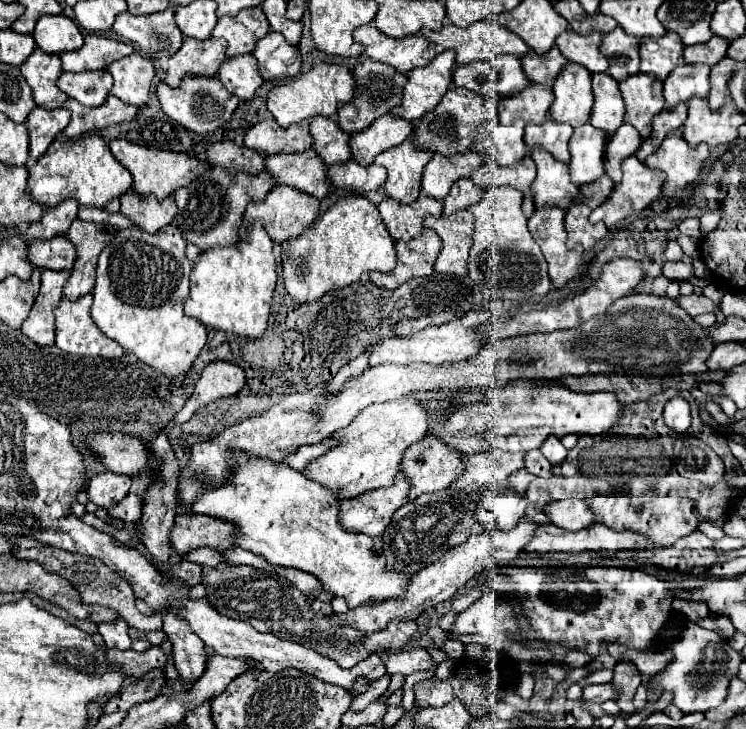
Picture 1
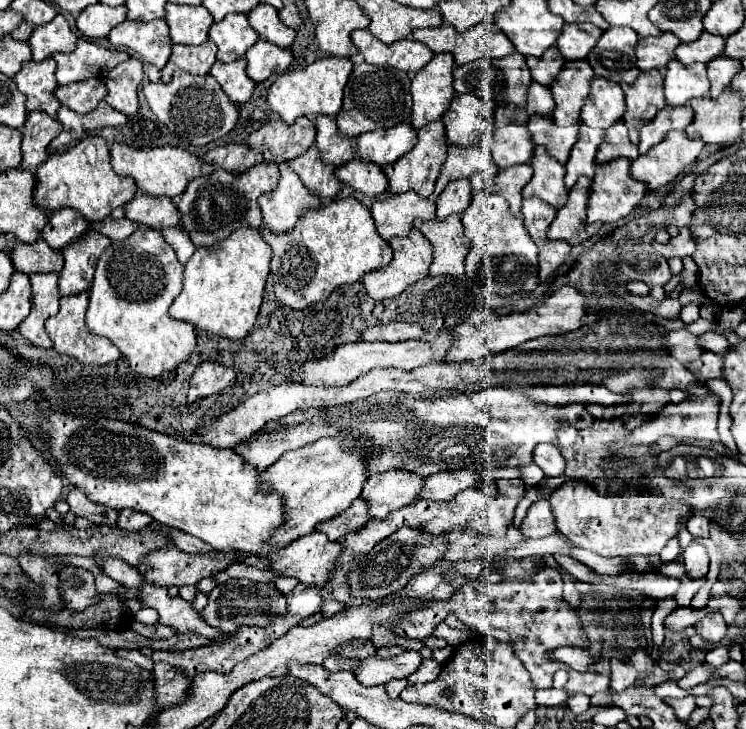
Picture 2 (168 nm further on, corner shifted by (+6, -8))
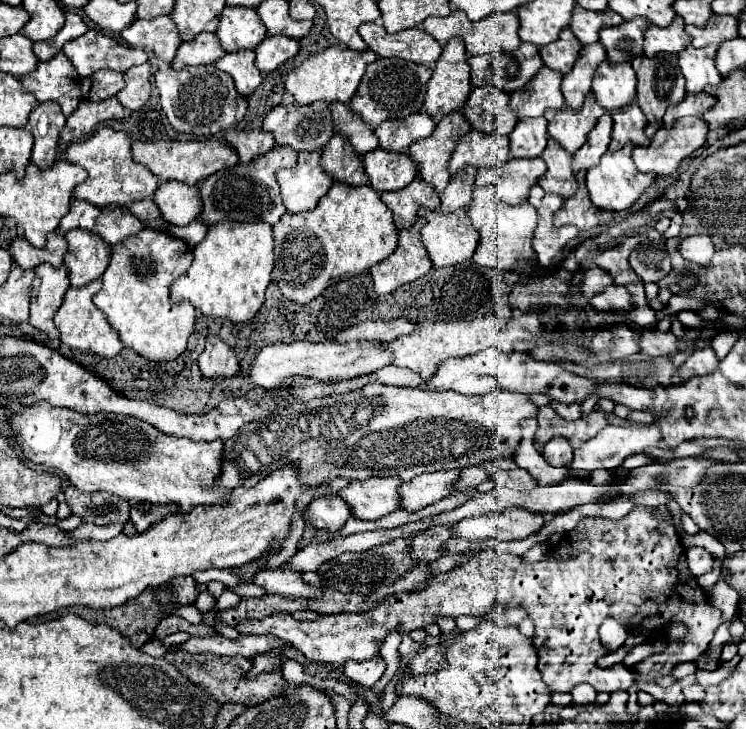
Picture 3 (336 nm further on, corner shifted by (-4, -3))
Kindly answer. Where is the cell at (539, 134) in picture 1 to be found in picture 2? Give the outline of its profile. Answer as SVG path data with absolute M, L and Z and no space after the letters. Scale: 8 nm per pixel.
M532 116L526 128L536 146L544 146L552 158L556 158L560 164L566 164L570 148L578 138L578 124L562 128L562 126L556 126L552 118Z

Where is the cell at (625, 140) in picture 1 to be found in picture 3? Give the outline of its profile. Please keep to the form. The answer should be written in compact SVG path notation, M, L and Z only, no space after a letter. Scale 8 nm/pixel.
M638 105L622 107L622 111L612 113L614 127L612 127L612 143L610 151L618 151L624 147L624 143L634 145L646 145L650 139L644 133L646 127L646 115L642 115L642 109Z

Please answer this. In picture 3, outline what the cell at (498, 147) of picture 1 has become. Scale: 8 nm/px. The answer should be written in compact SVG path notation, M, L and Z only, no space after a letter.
M524 117L510 133L512 157L540 157L546 149L546 119Z

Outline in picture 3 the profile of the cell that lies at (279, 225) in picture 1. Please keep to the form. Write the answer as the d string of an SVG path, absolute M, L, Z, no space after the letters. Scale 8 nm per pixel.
M320 151L298 153L298 165L278 171L278 183L282 201L290 213L314 209L318 201L328 193L334 179L320 165Z

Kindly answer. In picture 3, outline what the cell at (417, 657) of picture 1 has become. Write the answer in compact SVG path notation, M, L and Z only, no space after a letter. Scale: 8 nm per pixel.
M374 657L374 659L368 659L368 661L362 661L362 663L356 663L356 661L346 661L342 665L344 669L344 675L354 679L356 683L360 683L362 687L372 687L386 671L386 663L382 657Z

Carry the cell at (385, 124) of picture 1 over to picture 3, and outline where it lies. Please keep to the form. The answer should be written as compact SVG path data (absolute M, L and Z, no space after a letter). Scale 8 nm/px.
M424 111L412 113L404 119L386 119L384 123L380 123L378 129L374 129L374 133L380 139L380 147L398 153L404 153L412 143L430 137L432 131L434 121Z

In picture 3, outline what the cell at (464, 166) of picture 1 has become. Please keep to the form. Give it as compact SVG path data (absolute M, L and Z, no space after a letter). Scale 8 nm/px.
M470 131L458 145L450 159L448 171L454 177L464 165L480 167L496 167L510 161L508 137L504 135L486 135L480 131Z

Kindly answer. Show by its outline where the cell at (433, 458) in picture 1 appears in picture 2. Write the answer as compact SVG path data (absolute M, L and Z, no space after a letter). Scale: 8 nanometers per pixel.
M388 470L372 474L364 488L362 498L370 506L370 516L386 518L390 512L400 510L418 500L418 492L424 486L424 478L408 470Z

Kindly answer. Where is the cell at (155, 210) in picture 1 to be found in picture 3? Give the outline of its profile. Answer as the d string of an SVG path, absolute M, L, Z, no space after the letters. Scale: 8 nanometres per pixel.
M166 181L154 193L154 203L162 211L162 219L170 225L184 227L196 219L202 211L202 199L198 185L190 187L178 181Z

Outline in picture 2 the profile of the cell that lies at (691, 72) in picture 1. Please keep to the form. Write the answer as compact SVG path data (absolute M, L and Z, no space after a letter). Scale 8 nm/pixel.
M678 60L668 64L664 78L664 96L668 106L684 106L692 98L710 96L710 84L704 64L682 66Z

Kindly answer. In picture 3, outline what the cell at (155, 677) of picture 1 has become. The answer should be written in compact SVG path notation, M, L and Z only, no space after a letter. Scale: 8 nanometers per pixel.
M178 649L178 651L168 651L164 655L164 659L168 663L176 665L182 671L182 675L186 675L190 681L194 681L194 685L198 683L198 687L206 689L218 703L242 703L246 707L258 705L272 697L284 695L286 685L288 685L282 671L270 671L270 673L256 675L254 681L246 679L246 675L250 673L250 667L252 667L252 659L242 657L242 655L234 655L234 657L220 657L220 655L212 655L212 653L192 655L188 651Z

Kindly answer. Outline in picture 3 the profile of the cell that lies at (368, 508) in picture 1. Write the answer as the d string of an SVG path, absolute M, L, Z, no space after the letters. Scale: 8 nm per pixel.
M316 497L308 507L306 507L308 521L326 531L338 531L344 527L346 519L352 515L350 507L340 499L340 497Z

